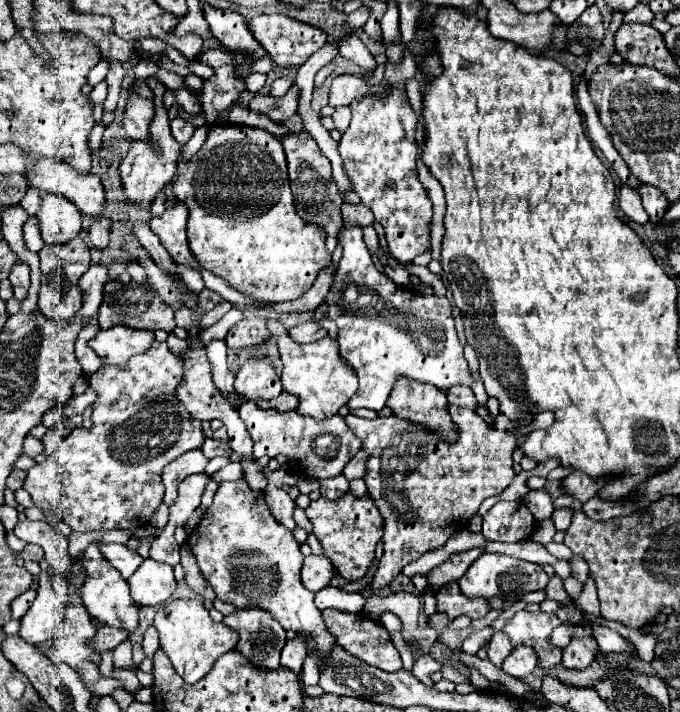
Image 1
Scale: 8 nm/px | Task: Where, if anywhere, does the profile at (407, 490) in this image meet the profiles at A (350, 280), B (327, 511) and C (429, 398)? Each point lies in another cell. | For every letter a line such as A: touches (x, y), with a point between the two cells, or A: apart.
A: touches (456, 385)
B: touches (379, 513)
C: touches (428, 426)

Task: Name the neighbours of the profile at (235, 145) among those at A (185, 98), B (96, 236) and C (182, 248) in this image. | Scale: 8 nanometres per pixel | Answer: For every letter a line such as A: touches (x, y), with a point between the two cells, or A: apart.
A: apart
B: apart
C: touches (186, 232)

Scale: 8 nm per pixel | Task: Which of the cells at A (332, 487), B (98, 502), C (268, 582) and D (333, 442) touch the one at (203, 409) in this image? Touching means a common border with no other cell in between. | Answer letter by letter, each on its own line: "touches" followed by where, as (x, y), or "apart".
A: apart
B: touches (179, 400)
C: touches (250, 487)
D: touches (247, 431)

